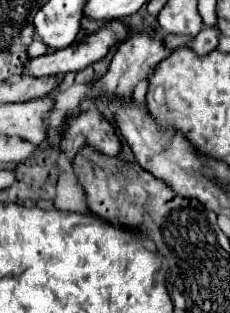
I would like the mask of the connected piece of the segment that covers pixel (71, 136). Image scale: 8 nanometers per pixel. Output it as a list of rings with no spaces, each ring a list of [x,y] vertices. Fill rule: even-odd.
[[[87,111],[73,117],[61,137],[61,151],[69,161],[73,161],[77,151],[83,147],[93,147],[107,157],[117,157],[121,153],[121,141],[115,127],[111,127],[111,123],[105,121],[99,111]]]

